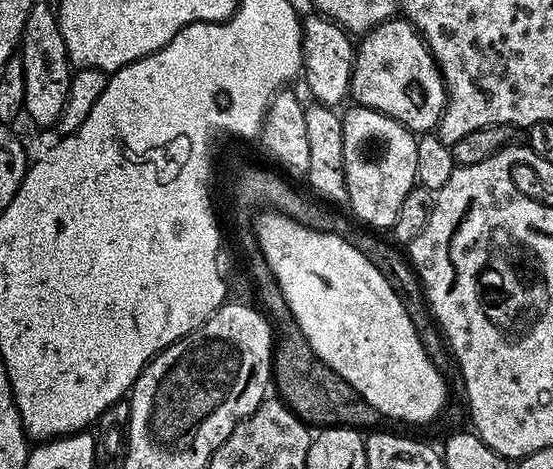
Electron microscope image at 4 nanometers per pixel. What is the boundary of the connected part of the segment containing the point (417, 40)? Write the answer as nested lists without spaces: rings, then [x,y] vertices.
[[[394,18],[363,35],[360,42],[353,69],[354,102],[397,120],[415,134],[433,133],[446,113],[448,97],[438,63],[418,29],[409,19]]]

